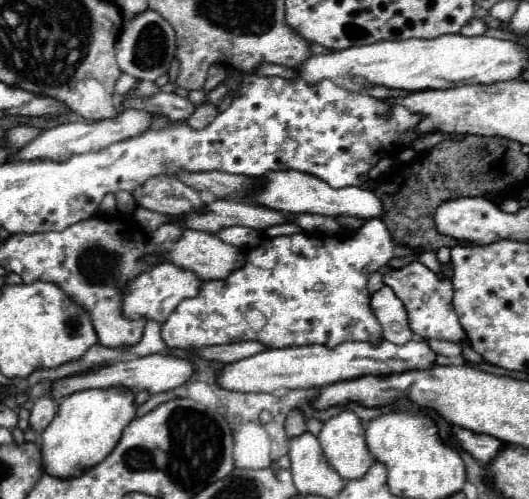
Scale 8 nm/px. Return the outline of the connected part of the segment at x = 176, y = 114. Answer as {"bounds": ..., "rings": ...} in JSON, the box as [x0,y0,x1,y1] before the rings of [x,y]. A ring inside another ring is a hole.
{"bounds":[124,92,194,122],"rings":[[[158,92],[156,96],[148,100],[140,100],[136,96],[130,96],[124,102],[124,108],[138,108],[138,110],[148,110],[152,114],[162,114],[168,116],[172,122],[176,120],[186,120],[194,112],[194,104],[188,98],[182,98],[178,94],[168,94],[168,92]]]}

